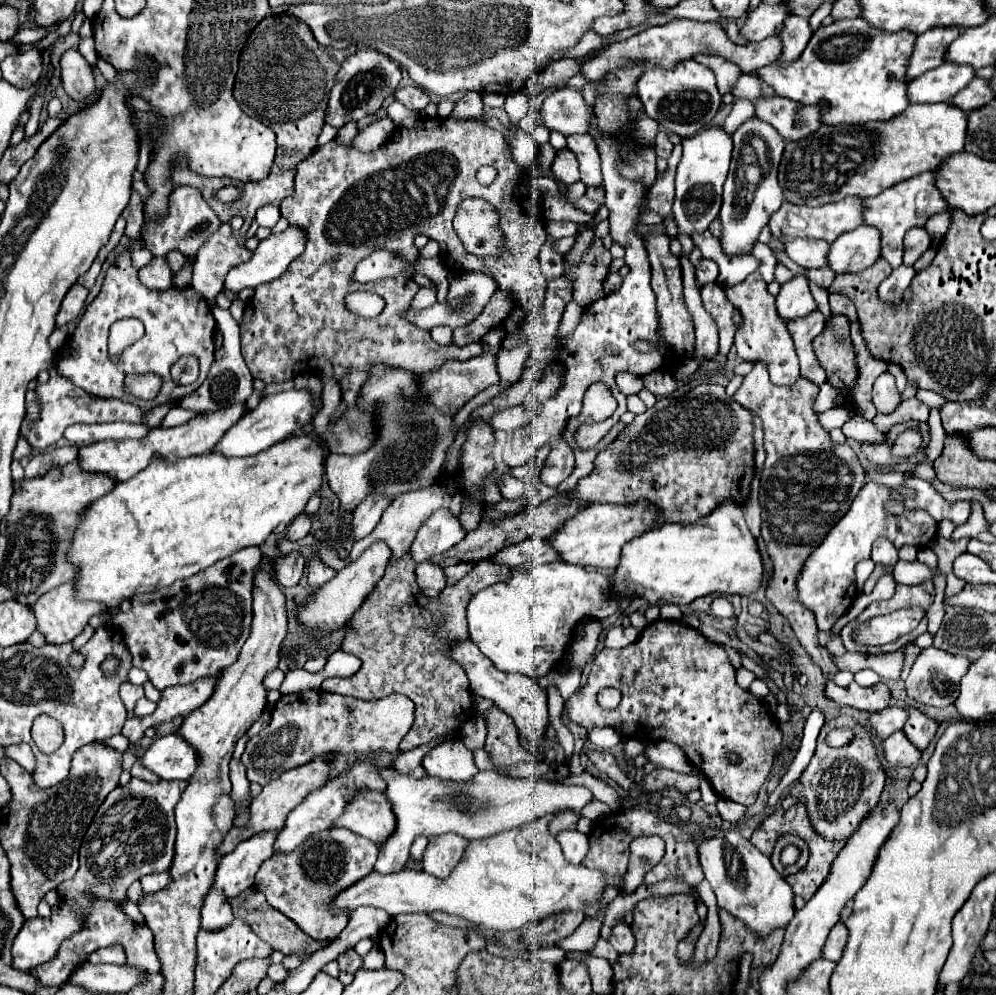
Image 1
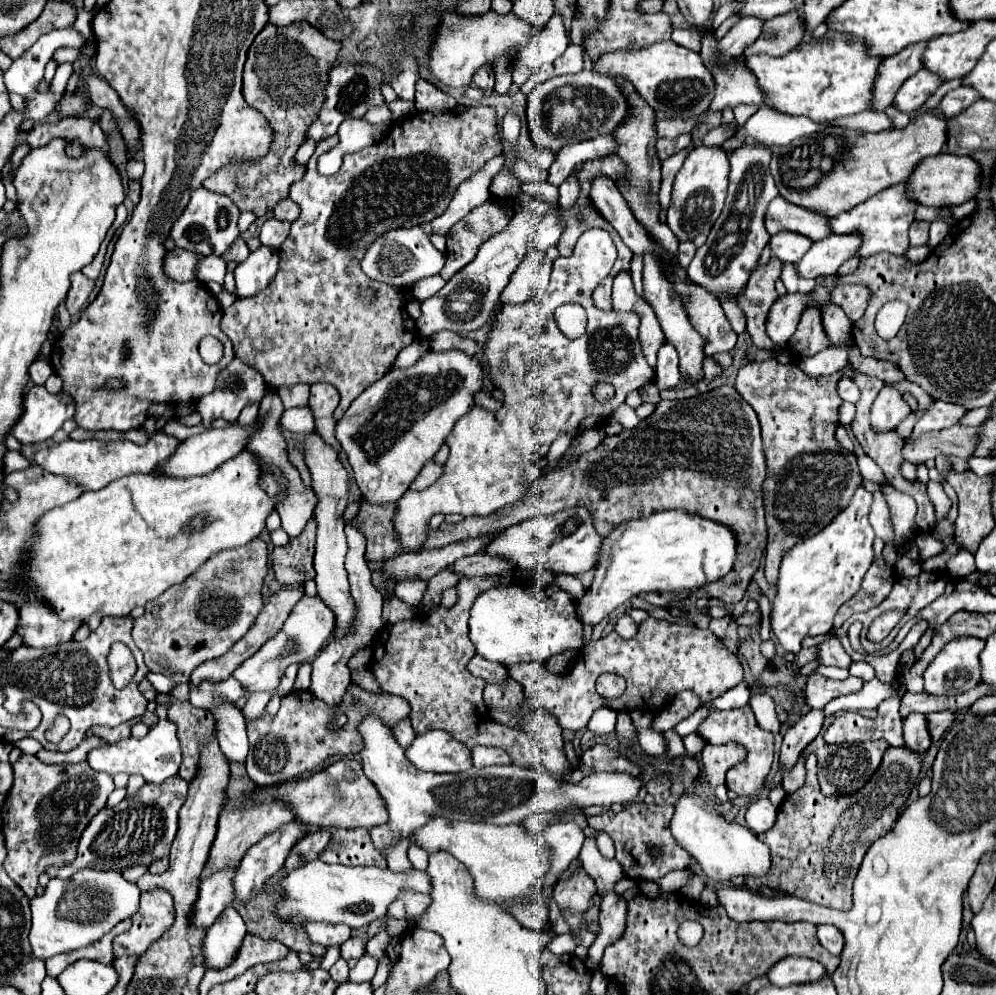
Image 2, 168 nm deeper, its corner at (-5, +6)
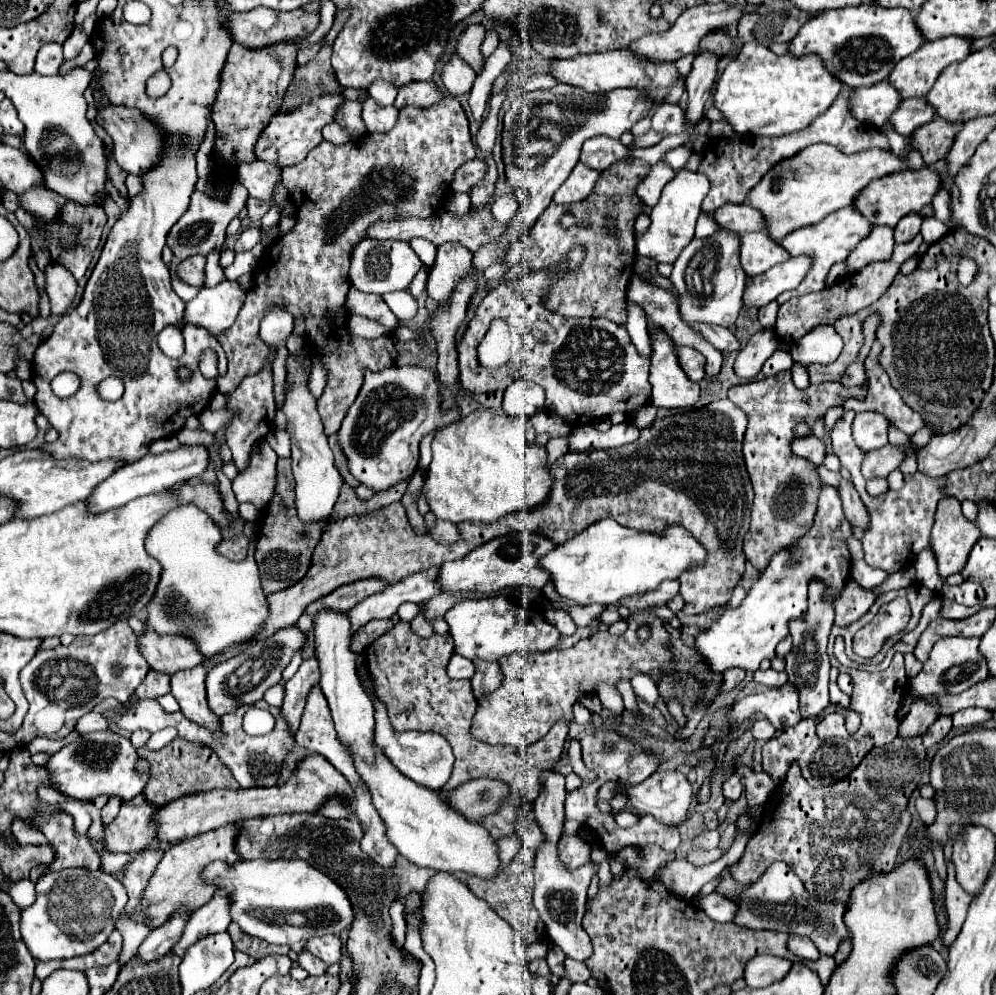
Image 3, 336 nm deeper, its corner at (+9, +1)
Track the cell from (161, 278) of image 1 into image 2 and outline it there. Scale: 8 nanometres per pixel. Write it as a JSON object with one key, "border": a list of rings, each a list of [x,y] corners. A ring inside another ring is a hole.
{"border":[[[174,248],[172,252],[168,252],[164,256],[164,272],[176,280],[176,282],[188,282],[194,280],[194,266],[196,266],[198,254],[182,250],[182,248]]]}

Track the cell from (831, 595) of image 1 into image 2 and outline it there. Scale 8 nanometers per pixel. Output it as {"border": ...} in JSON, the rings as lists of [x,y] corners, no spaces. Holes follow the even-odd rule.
{"border":[[[860,486],[852,502],[818,534],[798,542],[782,560],[778,576],[778,594],[772,608],[772,628],[786,652],[798,654],[806,636],[818,636],[832,630],[838,608],[860,588],[862,576],[872,564],[874,530],[868,522],[872,492]]]}

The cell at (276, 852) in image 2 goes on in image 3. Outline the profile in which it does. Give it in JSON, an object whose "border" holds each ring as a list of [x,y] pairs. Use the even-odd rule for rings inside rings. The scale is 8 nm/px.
{"border":[[[216,891],[214,897],[210,899],[210,903],[202,905],[188,919],[182,937],[172,947],[172,953],[182,957],[186,953],[186,947],[190,947],[190,943],[196,943],[198,939],[204,939],[206,935],[226,931],[226,927],[230,923],[230,913],[228,911],[230,911],[230,899],[228,899],[226,891]]]}

